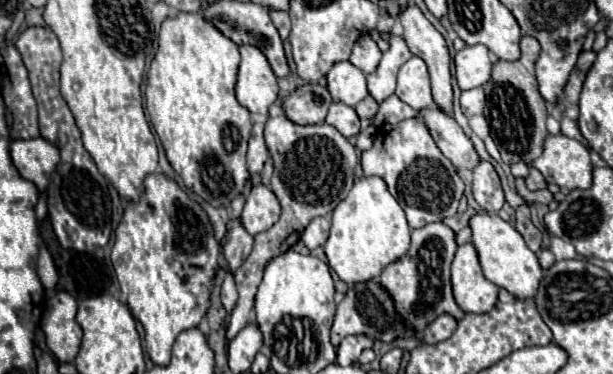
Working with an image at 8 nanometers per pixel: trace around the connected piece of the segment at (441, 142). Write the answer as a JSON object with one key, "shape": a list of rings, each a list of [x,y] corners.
{"shape":[[[422,108],[416,116],[426,124],[430,130],[436,146],[440,152],[456,166],[456,168],[474,168],[478,164],[478,154],[470,142],[470,138],[464,134],[464,130],[456,124],[456,120],[448,114],[444,114],[438,108]]]}

